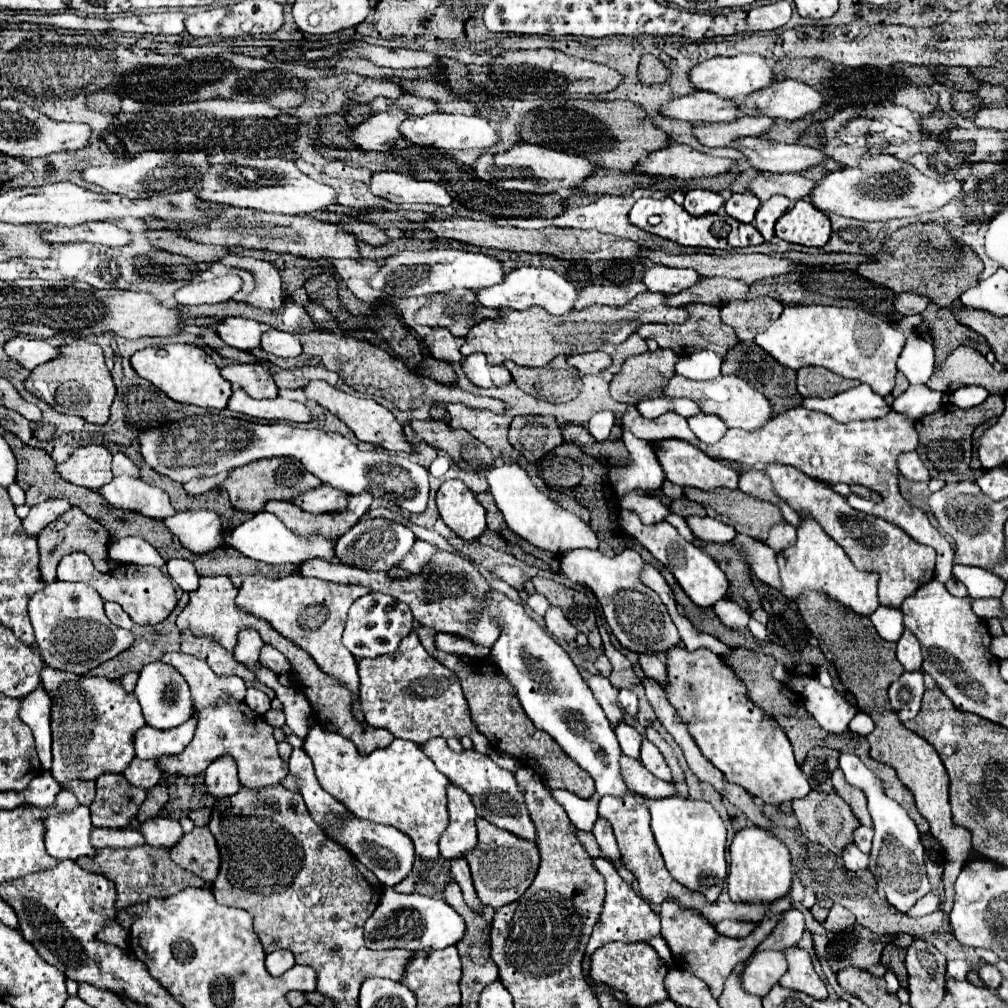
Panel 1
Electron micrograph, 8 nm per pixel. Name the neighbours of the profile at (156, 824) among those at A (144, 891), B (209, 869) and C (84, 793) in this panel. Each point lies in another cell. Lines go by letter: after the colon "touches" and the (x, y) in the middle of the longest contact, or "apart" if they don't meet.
A: touches (157, 846)
B: touches (177, 842)
C: apart

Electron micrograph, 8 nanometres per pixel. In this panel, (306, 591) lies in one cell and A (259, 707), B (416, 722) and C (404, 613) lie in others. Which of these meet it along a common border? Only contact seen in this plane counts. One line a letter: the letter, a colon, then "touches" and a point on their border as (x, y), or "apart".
A: apart
B: touches (358, 691)
C: touches (345, 624)

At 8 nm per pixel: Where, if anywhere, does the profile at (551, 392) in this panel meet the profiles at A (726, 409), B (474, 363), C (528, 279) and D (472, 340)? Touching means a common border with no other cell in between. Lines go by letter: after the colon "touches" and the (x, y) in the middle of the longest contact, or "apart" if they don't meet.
A: apart
B: touches (508, 370)
C: apart
D: touches (533, 366)

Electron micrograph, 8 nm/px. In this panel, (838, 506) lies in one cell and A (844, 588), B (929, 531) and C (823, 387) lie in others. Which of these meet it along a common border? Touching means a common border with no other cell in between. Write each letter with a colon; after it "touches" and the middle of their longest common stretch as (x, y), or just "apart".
A: touches (845, 552)
B: touches (899, 527)
C: apart

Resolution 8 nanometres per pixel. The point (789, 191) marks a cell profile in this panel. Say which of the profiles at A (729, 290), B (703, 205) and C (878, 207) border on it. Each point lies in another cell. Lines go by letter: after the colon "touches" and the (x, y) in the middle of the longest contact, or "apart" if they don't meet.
A: apart
B: apart
C: touches (811, 190)

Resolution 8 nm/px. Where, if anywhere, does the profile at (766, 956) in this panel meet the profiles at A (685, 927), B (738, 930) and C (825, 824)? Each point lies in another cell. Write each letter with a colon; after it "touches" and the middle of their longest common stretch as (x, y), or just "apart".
A: touches (748, 959)
B: apart
C: apart

